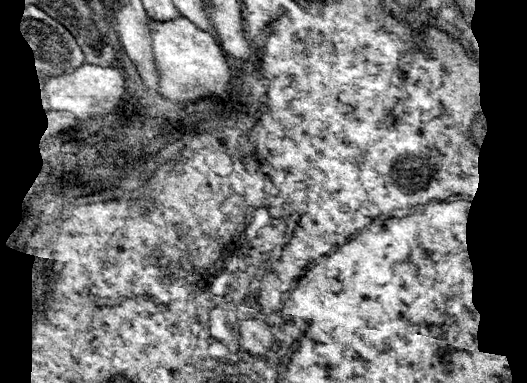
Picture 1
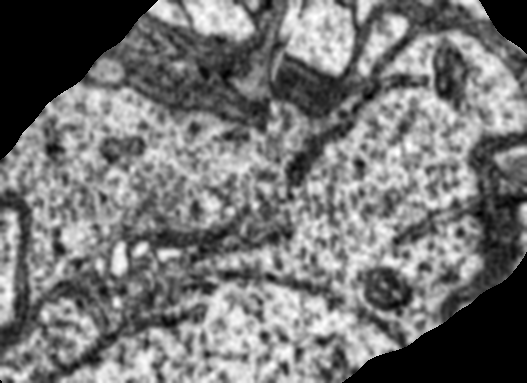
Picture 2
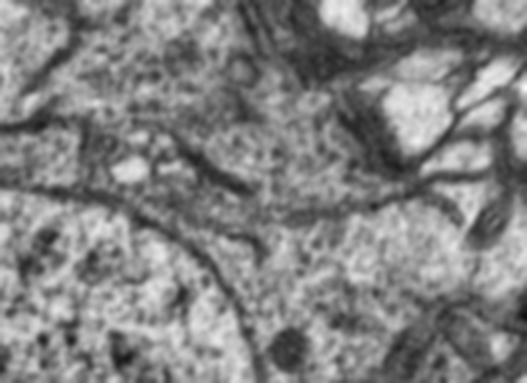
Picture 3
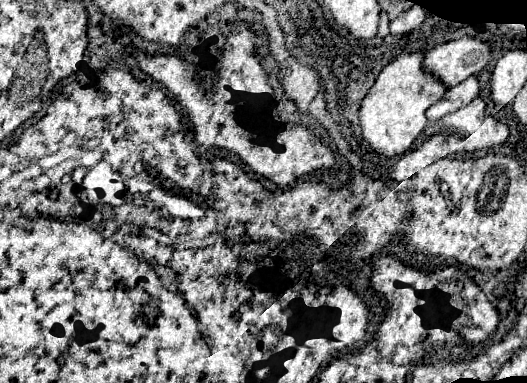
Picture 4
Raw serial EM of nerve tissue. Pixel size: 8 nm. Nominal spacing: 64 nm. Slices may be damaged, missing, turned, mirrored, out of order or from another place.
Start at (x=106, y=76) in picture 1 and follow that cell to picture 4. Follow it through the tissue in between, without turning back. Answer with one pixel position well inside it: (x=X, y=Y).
(x=353, y=0)

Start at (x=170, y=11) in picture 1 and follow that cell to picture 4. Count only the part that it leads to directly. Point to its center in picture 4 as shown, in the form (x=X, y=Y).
(x=457, y=98)

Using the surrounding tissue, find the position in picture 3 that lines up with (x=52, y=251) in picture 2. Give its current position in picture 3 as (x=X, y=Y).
(x=62, y=88)

